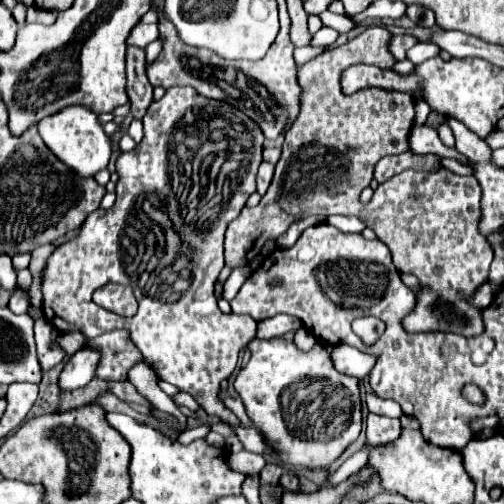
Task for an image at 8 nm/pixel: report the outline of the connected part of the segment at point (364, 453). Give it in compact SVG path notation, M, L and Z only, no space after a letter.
M368 445L362 447L362 449L358 449L348 461L344 461L344 463L334 471L334 475L328 475L326 481L328 481L330 485L338 485L338 483L346 481L352 473L356 473L362 465L366 465L366 461L368 461Z

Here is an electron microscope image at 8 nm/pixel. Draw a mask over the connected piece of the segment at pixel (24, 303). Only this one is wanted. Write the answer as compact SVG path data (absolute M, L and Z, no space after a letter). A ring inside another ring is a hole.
M16 291L14 295L12 295L12 299L10 299L10 303L8 303L8 307L14 311L14 313L26 313L26 309L28 309L28 299L24 297L24 295L20 295L20 291Z

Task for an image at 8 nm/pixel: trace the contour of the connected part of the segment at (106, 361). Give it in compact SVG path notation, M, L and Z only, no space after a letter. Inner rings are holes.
M112 331L106 335L88 341L88 345L96 345L102 351L100 365L96 369L96 377L104 381L128 381L128 371L136 363L148 363L132 339L128 339L128 331Z

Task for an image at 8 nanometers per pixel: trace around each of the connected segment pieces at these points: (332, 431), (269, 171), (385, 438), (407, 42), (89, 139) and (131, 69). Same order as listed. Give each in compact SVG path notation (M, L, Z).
M254 337L248 347L250 361L240 369L234 387L254 425L276 449L278 461L310 469L332 465L362 431L358 379L336 371L330 343L316 341L310 351L302 351L294 341Z
M262 163L260 165L260 171L258 171L258 193L264 195L264 191L268 189L270 181L272 181L272 175L274 175L274 165L272 163Z
M370 413L366 419L366 437L368 437L368 443L372 445L390 443L400 437L400 431L402 431L400 419L390 419L374 413Z
M394 33L392 39L390 39L390 43L388 43L388 51L392 53L392 57L394 57L396 61L402 61L402 59L406 59L406 51L408 51L412 45L416 45L416 43L418 43L418 39L416 39L414 35Z
M72 105L64 107L56 115L48 115L38 123L40 137L48 145L48 149L68 167L72 167L80 177L92 177L98 171L102 171L112 155L110 137L104 133L102 123L98 121L98 115L84 105Z
M128 47L126 55L126 73L128 73L128 97L130 97L130 113L134 119L142 119L146 115L148 105L152 103L152 85L146 77L144 67L144 51L136 47Z

